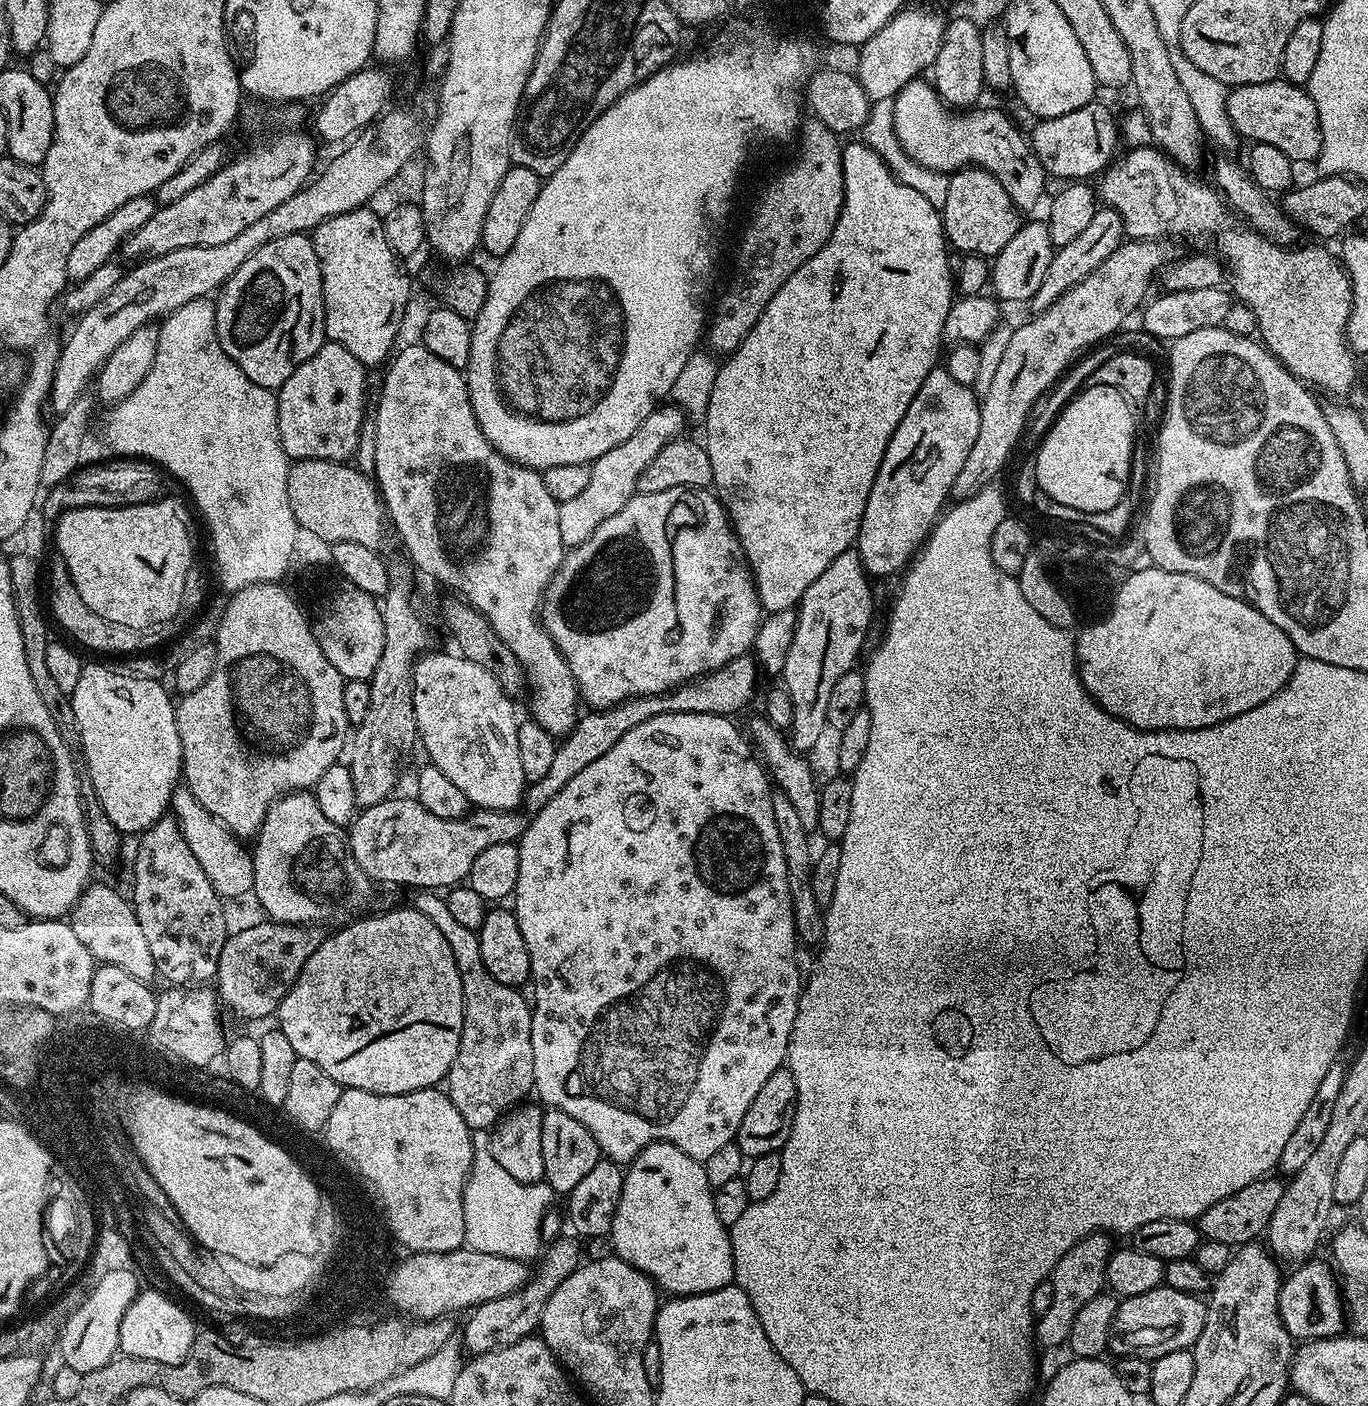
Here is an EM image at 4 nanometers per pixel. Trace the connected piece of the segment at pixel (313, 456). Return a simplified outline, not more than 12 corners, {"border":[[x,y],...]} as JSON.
{"border":[[326,342],[276,392],[289,461],[356,455],[366,366]]}

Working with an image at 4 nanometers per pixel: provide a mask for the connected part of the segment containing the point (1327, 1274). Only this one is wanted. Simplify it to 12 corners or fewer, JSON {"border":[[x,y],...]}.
{"border":[[1309,1259],[1283,1277],[1278,1310],[1293,1341],[1346,1328],[1342,1284]]}

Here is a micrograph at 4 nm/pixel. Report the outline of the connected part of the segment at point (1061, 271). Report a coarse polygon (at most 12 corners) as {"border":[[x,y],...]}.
{"border":[[1097,207],[1070,246],[1053,251],[1031,311],[1046,310],[1098,270],[1124,239],[1124,223]]}

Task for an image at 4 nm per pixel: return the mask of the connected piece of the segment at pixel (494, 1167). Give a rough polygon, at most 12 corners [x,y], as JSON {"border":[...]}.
{"border":[[472,1133],[467,1247],[528,1262],[554,1193],[513,1178]]}

